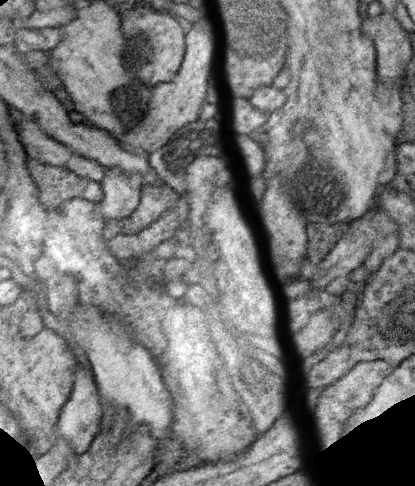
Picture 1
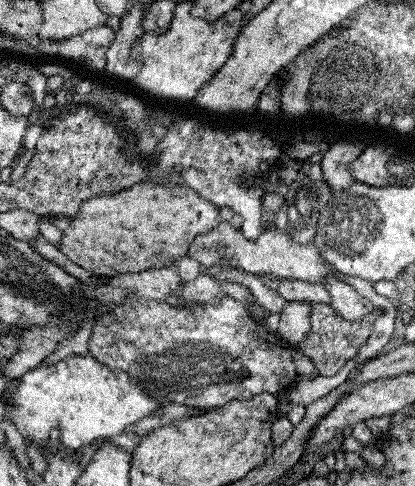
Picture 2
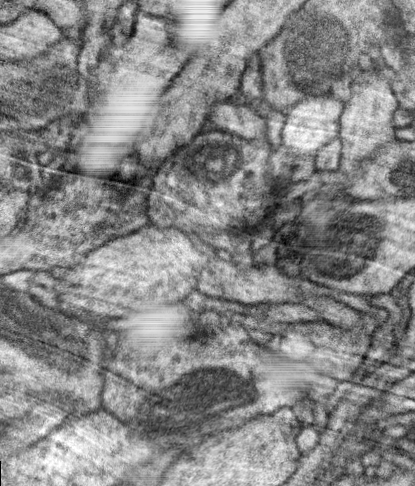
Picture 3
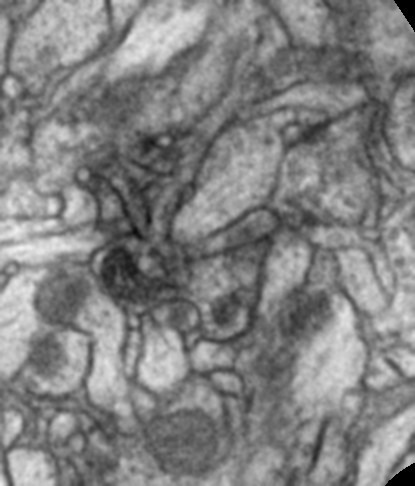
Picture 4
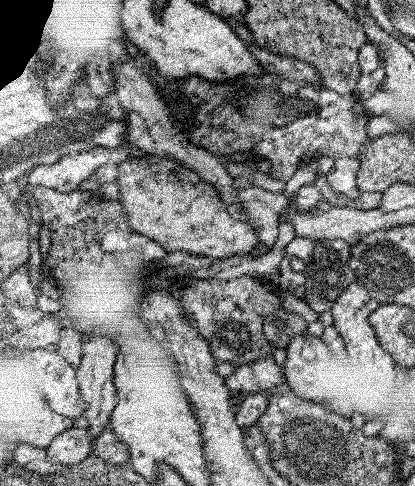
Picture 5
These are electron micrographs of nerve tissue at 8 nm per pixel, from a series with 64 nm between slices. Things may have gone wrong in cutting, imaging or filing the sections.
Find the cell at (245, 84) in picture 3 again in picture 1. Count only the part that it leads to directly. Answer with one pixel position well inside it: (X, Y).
(266, 99)

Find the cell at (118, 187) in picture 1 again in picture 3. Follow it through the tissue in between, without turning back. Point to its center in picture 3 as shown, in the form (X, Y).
(294, 348)

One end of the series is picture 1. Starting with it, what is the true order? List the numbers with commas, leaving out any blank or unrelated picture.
1, 4, 5, 2, 3

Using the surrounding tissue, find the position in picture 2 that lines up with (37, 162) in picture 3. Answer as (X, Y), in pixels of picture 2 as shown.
(44, 84)

